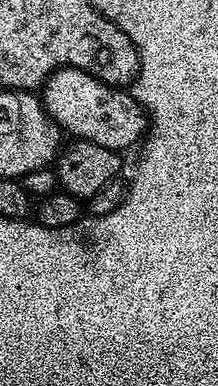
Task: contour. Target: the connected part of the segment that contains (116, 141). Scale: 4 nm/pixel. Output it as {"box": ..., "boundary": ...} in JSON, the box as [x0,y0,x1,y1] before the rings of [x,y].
{"box":[41,68,149,150],"boundary":[[[58,68],[43,85],[41,99],[43,109],[66,135],[68,132],[71,138],[88,140],[97,146],[124,150],[136,143],[136,147],[149,127],[147,113],[140,108],[130,91],[103,84],[85,74],[85,70]]]}

